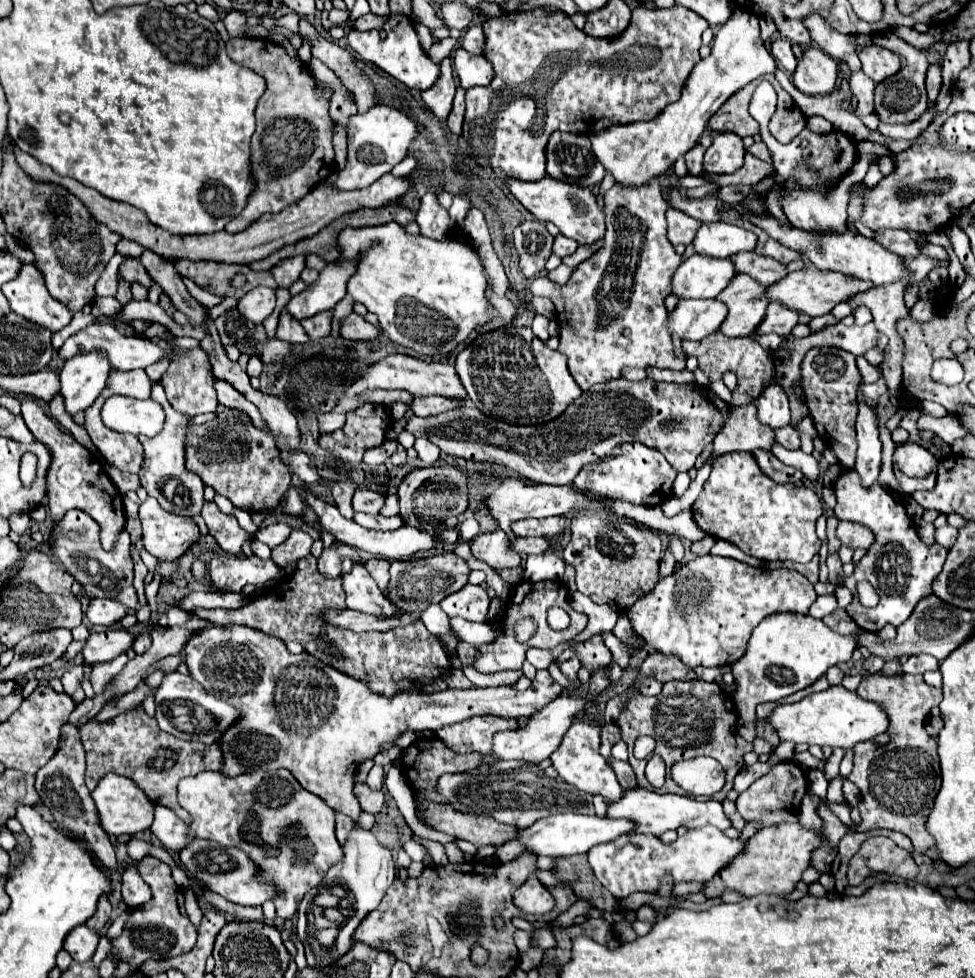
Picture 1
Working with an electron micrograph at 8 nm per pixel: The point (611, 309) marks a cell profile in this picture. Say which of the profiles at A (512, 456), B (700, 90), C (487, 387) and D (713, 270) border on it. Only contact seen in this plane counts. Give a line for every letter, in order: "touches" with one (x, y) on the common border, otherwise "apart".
A: touches (602, 382)
B: touches (636, 185)
C: touches (569, 370)
D: touches (672, 276)

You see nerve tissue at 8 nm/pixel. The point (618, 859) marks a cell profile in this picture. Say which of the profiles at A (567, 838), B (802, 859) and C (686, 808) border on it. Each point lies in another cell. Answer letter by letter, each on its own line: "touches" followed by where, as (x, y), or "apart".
A: touches (611, 841)
B: touches (730, 863)
C: touches (706, 825)

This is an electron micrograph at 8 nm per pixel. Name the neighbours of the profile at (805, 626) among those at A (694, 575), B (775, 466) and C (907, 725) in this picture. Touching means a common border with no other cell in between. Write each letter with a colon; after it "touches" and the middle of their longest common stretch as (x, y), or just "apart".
A: touches (759, 623)
B: apart
C: apart

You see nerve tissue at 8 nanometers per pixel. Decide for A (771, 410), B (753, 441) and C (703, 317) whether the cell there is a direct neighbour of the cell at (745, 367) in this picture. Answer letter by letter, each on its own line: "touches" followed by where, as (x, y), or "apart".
A: touches (759, 394)
B: touches (742, 405)
C: touches (700, 339)

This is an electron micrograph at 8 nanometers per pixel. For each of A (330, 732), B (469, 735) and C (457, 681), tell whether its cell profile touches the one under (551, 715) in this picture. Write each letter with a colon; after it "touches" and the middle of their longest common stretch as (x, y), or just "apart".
A: touches (543, 706)
B: touches (500, 731)
C: apart

